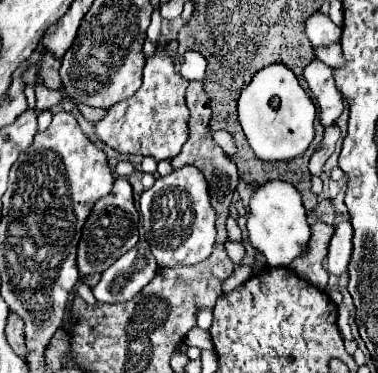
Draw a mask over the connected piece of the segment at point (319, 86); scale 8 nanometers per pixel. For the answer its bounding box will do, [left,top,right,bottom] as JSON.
[304,59,344,127]

